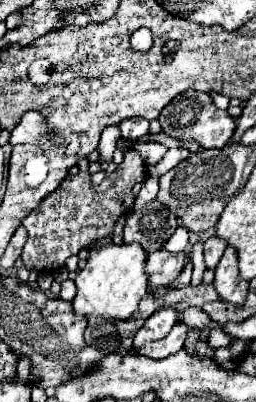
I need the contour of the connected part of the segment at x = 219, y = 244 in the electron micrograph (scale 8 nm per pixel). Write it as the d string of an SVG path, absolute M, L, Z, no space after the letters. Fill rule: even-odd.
M212 235L212 237L206 239L206 243L204 243L204 257L206 257L206 267L208 269L214 269L218 265L218 261L220 261L226 245L228 245L226 239L216 237L216 235Z

